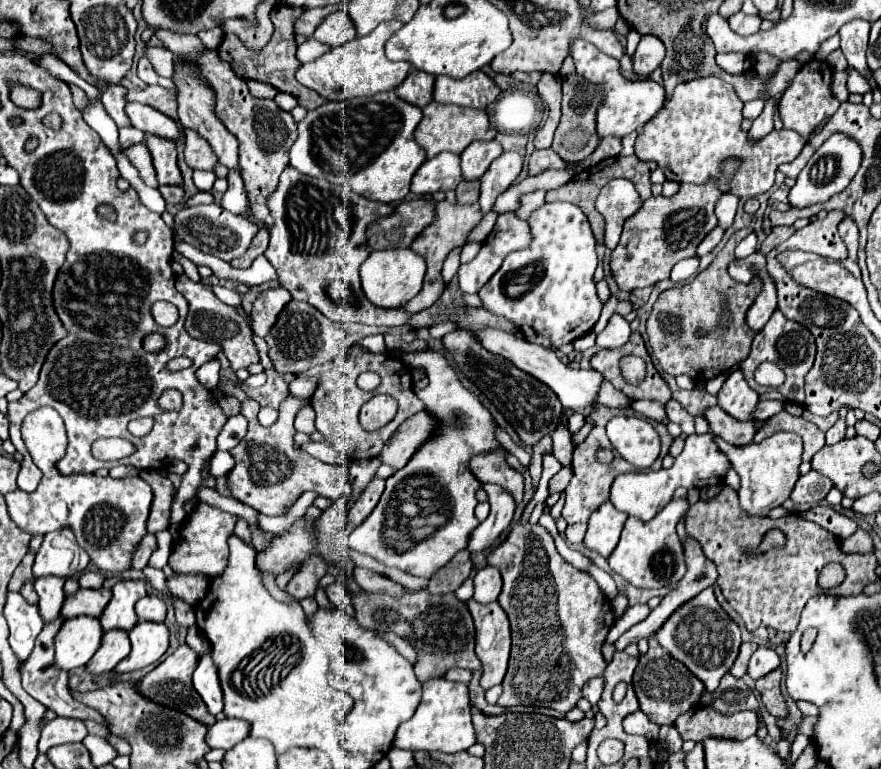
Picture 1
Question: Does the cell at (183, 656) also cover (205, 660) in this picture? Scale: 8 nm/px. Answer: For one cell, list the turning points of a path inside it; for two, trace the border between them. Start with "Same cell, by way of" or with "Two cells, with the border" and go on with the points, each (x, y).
Two cells, with the border (199, 656), (199, 661), (193, 674), (193, 686), (204, 700), (208, 711), (215, 716)

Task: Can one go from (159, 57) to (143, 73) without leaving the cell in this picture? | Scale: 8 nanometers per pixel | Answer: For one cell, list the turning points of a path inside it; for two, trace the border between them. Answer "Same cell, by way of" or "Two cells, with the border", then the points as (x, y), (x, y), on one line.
Two cells, with the border (145, 56), (150, 60), (150, 63), (152, 64), (154, 71), (156, 71), (158, 75), (161, 75), (165, 78), (171, 78)

